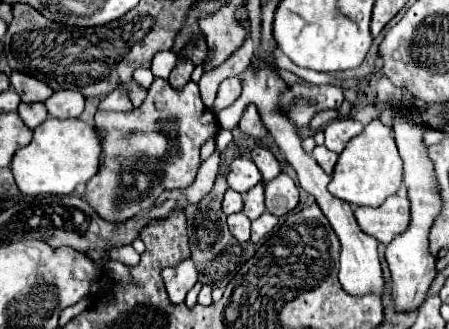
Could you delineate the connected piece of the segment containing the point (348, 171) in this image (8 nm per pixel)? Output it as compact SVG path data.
M372 120L362 136L352 138L338 158L328 192L352 206L380 206L388 196L396 194L402 182L402 158L398 154L392 132L380 122Z

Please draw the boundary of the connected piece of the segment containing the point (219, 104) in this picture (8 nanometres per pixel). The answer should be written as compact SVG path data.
M228 78L220 84L220 90L218 90L218 96L214 100L214 106L210 108L214 114L226 106L230 106L238 96L240 96L240 78Z

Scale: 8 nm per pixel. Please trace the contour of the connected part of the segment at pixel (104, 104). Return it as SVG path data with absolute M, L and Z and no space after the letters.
M114 90L112 94L108 94L102 102L100 102L100 110L116 110L116 112L130 112L134 106L128 98L128 94Z

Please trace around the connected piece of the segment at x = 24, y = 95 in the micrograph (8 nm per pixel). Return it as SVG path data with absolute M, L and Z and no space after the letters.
M12 72L10 84L20 94L22 102L46 102L46 98L52 96L52 88L48 84L22 72Z

